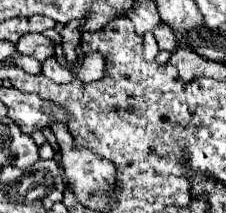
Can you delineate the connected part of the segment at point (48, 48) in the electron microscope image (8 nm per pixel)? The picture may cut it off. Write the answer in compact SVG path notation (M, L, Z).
M28 33L20 37L20 41L16 43L16 51L20 55L30 55L38 61L44 61L46 57L54 55L54 43L42 33Z

